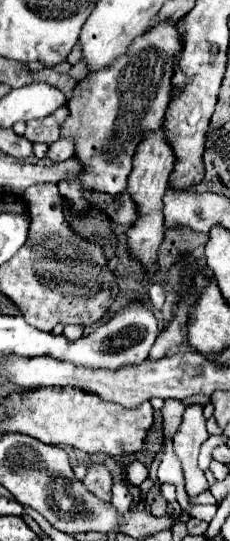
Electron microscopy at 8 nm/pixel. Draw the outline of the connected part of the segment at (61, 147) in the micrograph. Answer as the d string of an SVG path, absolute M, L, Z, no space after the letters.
M60 137L58 141L54 141L48 149L48 159L52 163L58 163L58 161L66 161L74 157L74 145L72 145L72 139L64 139Z

